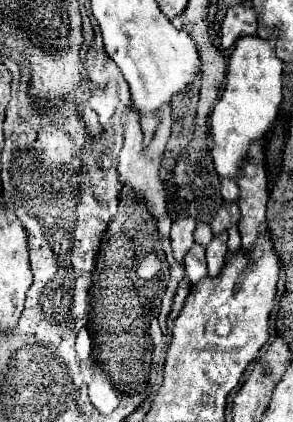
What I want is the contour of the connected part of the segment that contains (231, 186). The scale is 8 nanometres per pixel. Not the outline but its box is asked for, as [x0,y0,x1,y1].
[221,178,239,202]

